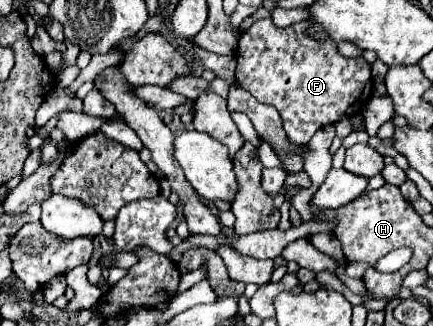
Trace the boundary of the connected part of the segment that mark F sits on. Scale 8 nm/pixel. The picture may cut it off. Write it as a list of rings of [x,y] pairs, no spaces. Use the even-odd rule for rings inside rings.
[[[269,18],[267,20],[257,20],[249,30],[245,30],[239,38],[239,48],[237,48],[237,68],[235,68],[235,78],[237,84],[247,90],[251,96],[257,98],[261,104],[269,104],[277,108],[281,120],[283,120],[283,130],[287,134],[287,140],[295,146],[307,144],[309,138],[323,126],[333,124],[343,118],[351,118],[351,114],[359,114],[367,100],[373,96],[373,82],[371,82],[371,64],[363,58],[345,58],[339,54],[337,46],[329,42],[319,42],[311,38],[305,30],[309,24],[299,22],[291,24],[287,28],[275,26]]]

